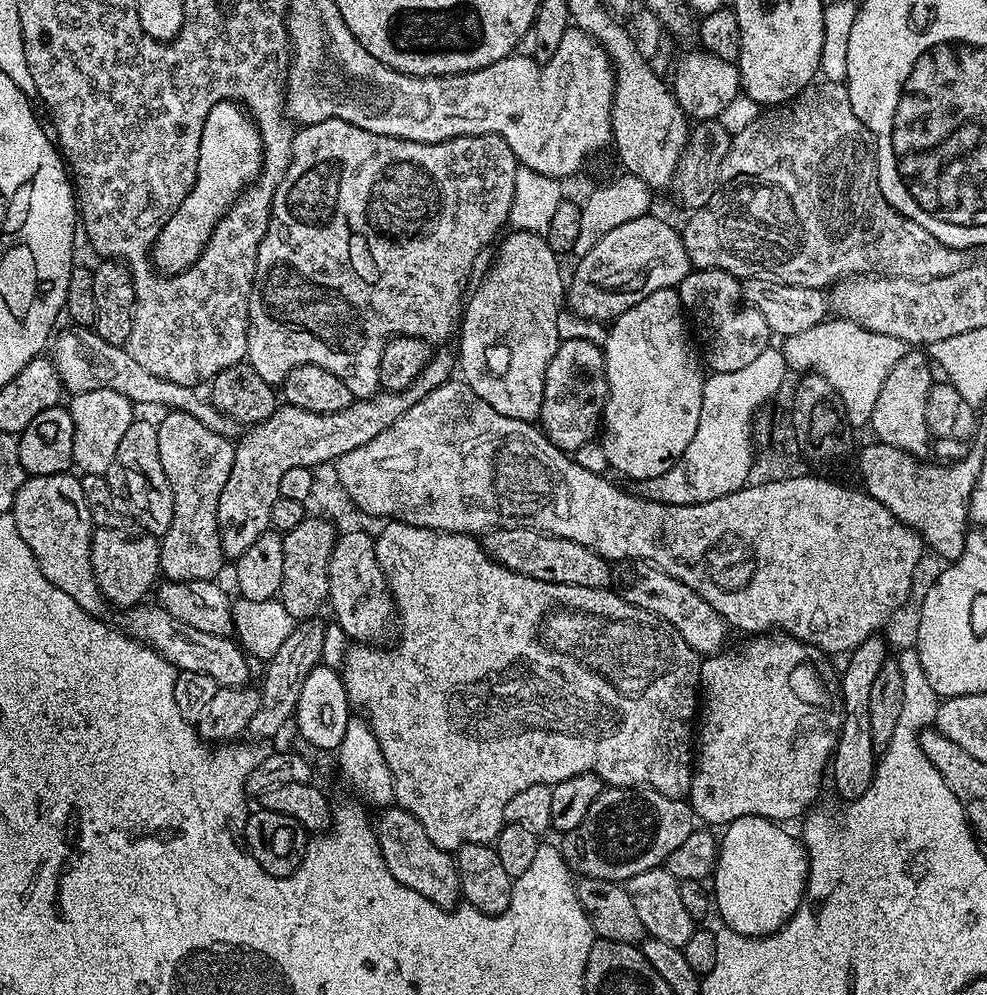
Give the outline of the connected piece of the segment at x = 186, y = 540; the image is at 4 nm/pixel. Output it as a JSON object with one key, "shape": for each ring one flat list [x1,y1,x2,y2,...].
{"shape":[[168,410,161,416,164,417,158,420,158,454,162,457,162,470,166,470,174,494,174,518,170,518,170,530,166,530,160,540,160,571,164,580,216,580,220,567,226,563,218,526,218,498,222,498,226,478,230,478,236,449,229,437,214,434,214,430,202,426,202,422,190,414]]}

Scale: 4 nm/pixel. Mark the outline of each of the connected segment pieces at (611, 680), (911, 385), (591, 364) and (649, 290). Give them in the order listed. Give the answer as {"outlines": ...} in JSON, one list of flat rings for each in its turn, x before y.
{"outlines":[[[388,522,385,524,388,525,380,533,375,533,374,536,376,557,384,571,388,591,392,593,392,602,396,605,400,641,397,642,396,648,390,649,389,652,384,649,384,646,373,646,371,644,357,643,355,646,349,647,348,651,344,653,342,661,344,689,348,695,349,705,364,704,365,713,363,712,363,715,366,717,368,725,374,730,374,738,378,738,378,746,382,746,382,758,386,758,386,766,392,775,392,785,396,791,395,803,407,810,412,816,416,816,418,822,422,822,426,834,430,834,430,838,439,848,455,853,456,849,464,844,492,844,496,839,496,835,505,826,504,811,506,810,506,802,510,802,510,798,514,798,514,794,526,790,526,786,534,786,535,784,551,786,562,782,566,778,574,778,574,774,593,772,598,774,598,778,604,780,605,785,613,788,642,788,647,786,653,788,655,792,661,792,675,800,687,797,691,793,692,773,694,771,694,721,698,716,698,689,702,657,699,652,695,652,688,645,686,638,682,638,682,634,678,634,678,630,674,630,674,626,670,626,670,622,666,622,662,618,634,606,630,601,624,599,623,595,616,593,615,596,612,590,608,588,551,584,550,582,538,582,538,578,526,578,526,574,514,574,514,570,506,570,506,566,490,559,482,547,481,541,475,535,462,532,435,532,433,528,423,528,422,526,414,526,403,522]],[[908,350,900,358,897,365,890,370,888,380,878,394,877,404,874,406,870,429,877,441,889,444,898,450,917,458,923,457,923,452,930,448,930,433,926,422,926,402,934,383,934,364,927,355,920,350]],[[581,340,563,341,554,358,550,358,550,366,546,370,542,410,538,421,544,435,563,452,576,453,578,446,591,444,597,439,607,401,608,379,603,347]],[[655,214,634,218,634,222,626,222,623,226,610,230,610,234,604,235,599,242,594,242,594,246,590,246,586,255,579,257,578,263,580,265,577,266,576,273,572,278,570,276,566,284,567,307,582,318,601,322,615,320,623,312,630,310,630,306,638,306,642,298,654,294,654,290,679,289,680,283,693,271,683,235,677,229,675,232,666,221,659,220]]]}

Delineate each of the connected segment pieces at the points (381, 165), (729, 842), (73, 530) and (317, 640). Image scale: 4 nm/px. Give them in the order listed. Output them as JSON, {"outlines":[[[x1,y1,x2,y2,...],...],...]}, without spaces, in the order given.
{"outlines":[[[327,120,301,127,292,138,292,157,286,174,272,199,272,213,268,229,258,246,256,277,248,303,248,355,246,362,258,370,261,378,273,386,283,385,284,380,298,366,322,366,334,378,342,378,357,400,370,398,380,388,380,363,382,350,392,336,413,336,419,340,437,342,455,333,462,316,468,275,480,256,480,251,501,235,500,227,507,225,511,202,514,200,515,172,518,161,514,150,501,136,455,136,442,142,410,142,393,136,370,134,350,122]],[[743,816,723,829,724,837,721,835,718,840,718,863,712,870,710,885,727,931,743,936,768,936,771,932,777,932,806,899,808,854,803,843,797,837,795,840,784,828,787,827,765,816]],[[59,472,49,476,28,476,14,498,10,515,14,518,14,526,18,526,18,534,22,542,30,546,42,574,46,574,48,581,58,586,58,590,66,590,66,594,70,594,70,598,74,598,74,602,78,602,78,606,82,606,82,610,86,610,89,616,99,617,100,611,106,608,106,601,94,578,94,570,90,562,94,525,90,506,86,506,86,494,82,494,80,476,72,475,68,472]],[[313,618,297,623,295,630,282,642,278,654,274,654,266,662,268,668,264,672,264,688,260,692,260,705,258,714,250,718,250,726,247,735,257,736,260,740,268,740,276,736,284,727,289,727,290,721,296,715,298,706,298,694,302,694,302,682,306,682,306,674,314,670,316,665,324,660,324,629,323,623]]]}

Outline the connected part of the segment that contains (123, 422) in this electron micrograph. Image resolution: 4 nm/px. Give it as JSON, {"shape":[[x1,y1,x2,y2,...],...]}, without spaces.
{"shape":[[90,390,77,392,71,397,72,404,67,405,68,413,74,418,74,454,72,463,83,474,105,475,110,470,110,462,114,462,114,454,118,454,118,446,130,430,134,419,134,405,126,398,126,394,118,394,118,390]]}

